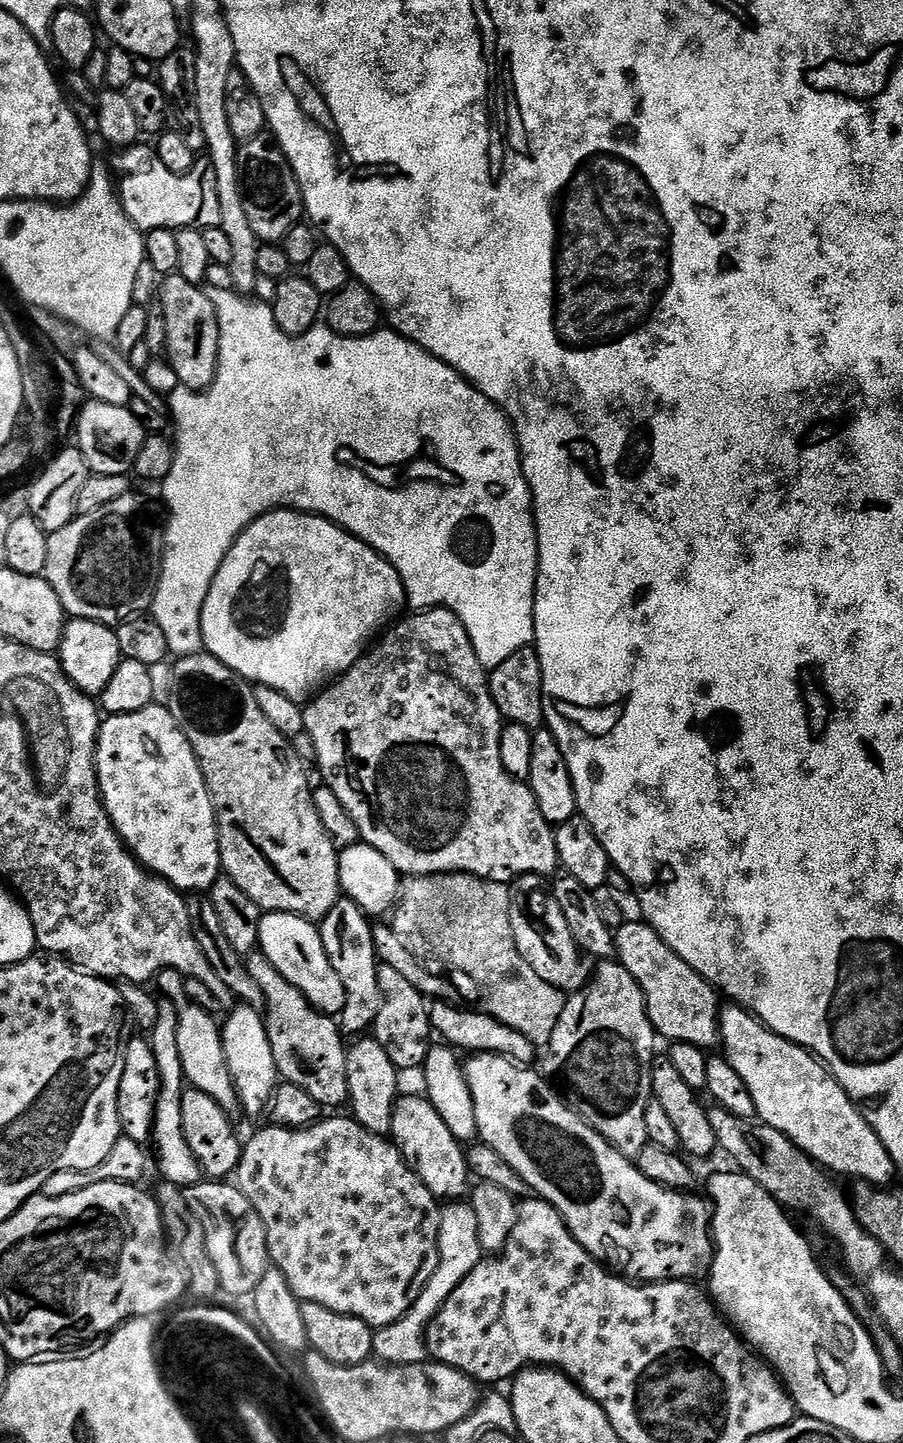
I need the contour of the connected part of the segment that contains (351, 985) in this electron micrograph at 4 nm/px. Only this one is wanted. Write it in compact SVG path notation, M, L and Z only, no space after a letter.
M341 898L334 902L334 906L330 906L330 910L324 915L324 919L319 921L318 927L320 929L320 937L322 938L322 946L326 946L326 954L334 966L334 970L338 970L338 978L342 978L342 986L346 990L346 1002L338 1017L339 1027L345 1033L367 1033L364 1031L367 1028L369 1031L376 1023L376 1015L380 1009L381 997L380 987L378 986L378 957L374 934L372 933L374 927L373 921L352 900Z

